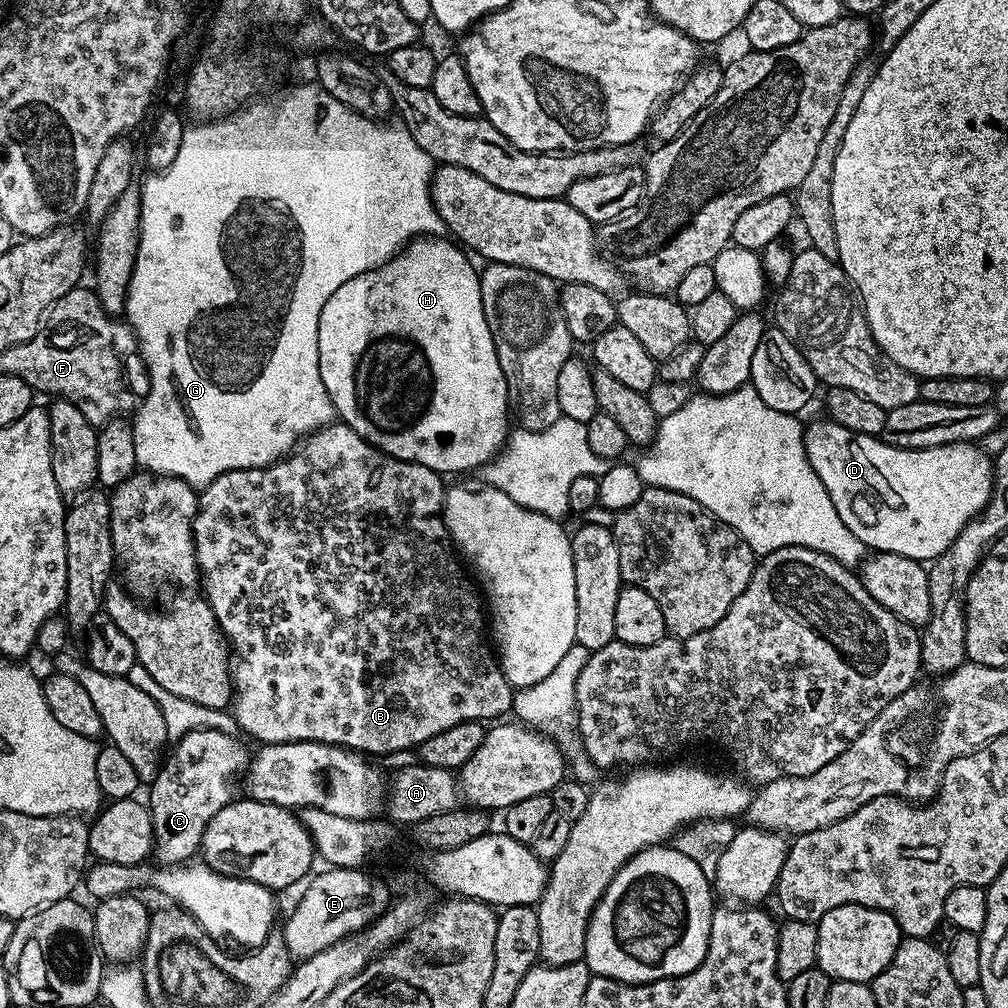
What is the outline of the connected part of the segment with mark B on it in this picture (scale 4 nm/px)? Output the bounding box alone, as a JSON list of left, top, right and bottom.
[192,422,514,757]

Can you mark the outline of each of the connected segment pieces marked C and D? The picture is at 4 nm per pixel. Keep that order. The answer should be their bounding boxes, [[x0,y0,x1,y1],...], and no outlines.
[[146,728,250,866],[804,418,994,562]]

